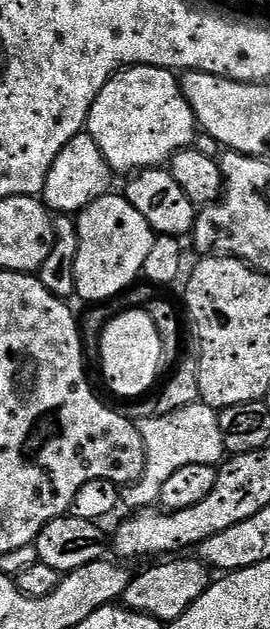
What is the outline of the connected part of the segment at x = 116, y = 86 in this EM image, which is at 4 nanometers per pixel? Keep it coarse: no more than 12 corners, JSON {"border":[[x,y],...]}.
{"border":[[125,67],[86,129],[115,174],[167,164],[198,124],[180,80]]}

